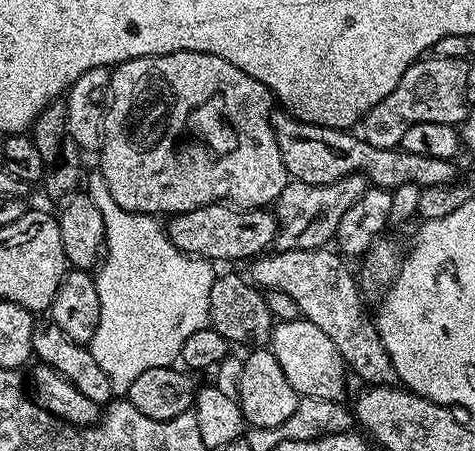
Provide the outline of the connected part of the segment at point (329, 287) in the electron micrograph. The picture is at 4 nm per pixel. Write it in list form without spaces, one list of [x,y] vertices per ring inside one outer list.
[[[330,248],[284,249],[270,255],[260,255],[250,262],[249,277],[260,290],[285,291],[293,303],[297,303],[300,314],[317,327],[321,327],[341,353],[346,366],[368,386],[394,386],[397,378],[391,366],[391,356],[379,338],[376,322],[367,318],[363,310],[364,296],[361,294],[356,274],[347,270],[348,262]]]

